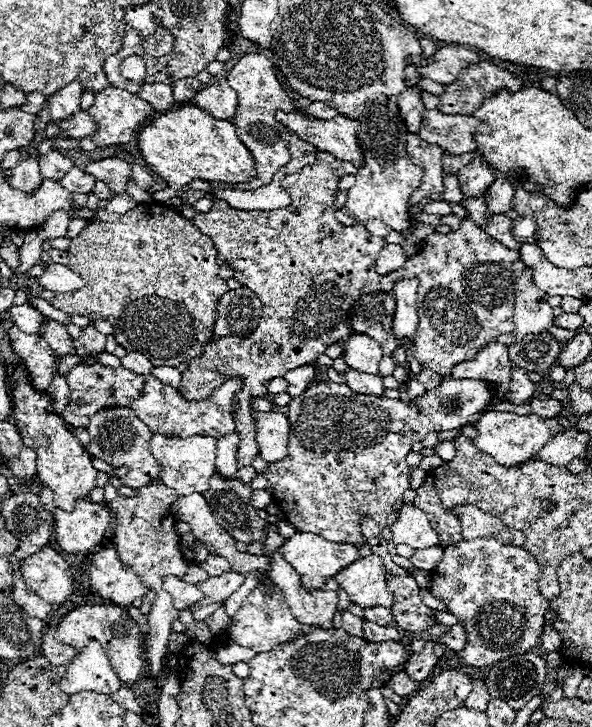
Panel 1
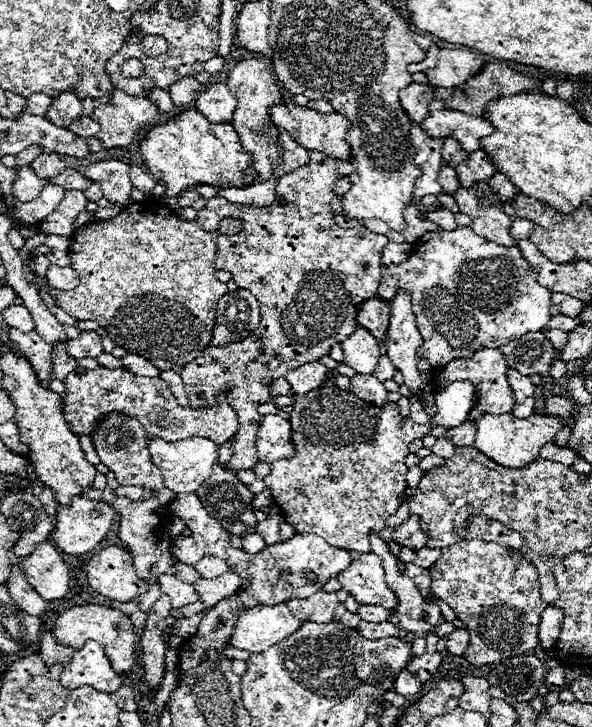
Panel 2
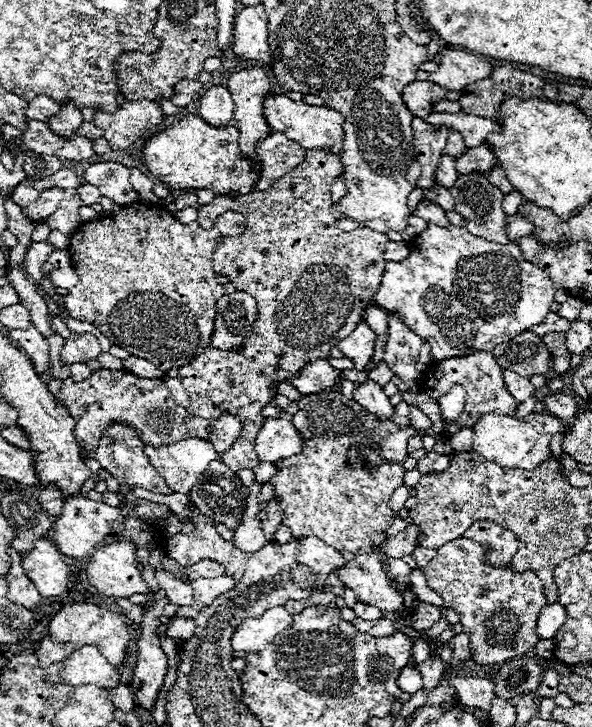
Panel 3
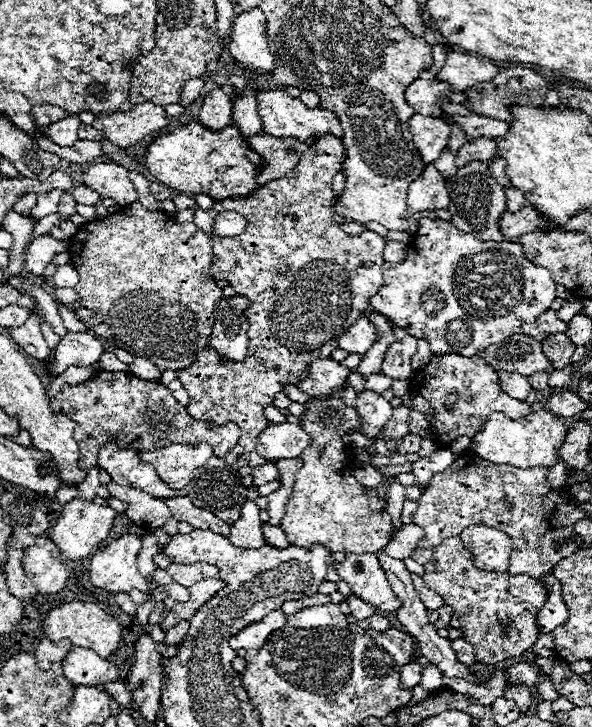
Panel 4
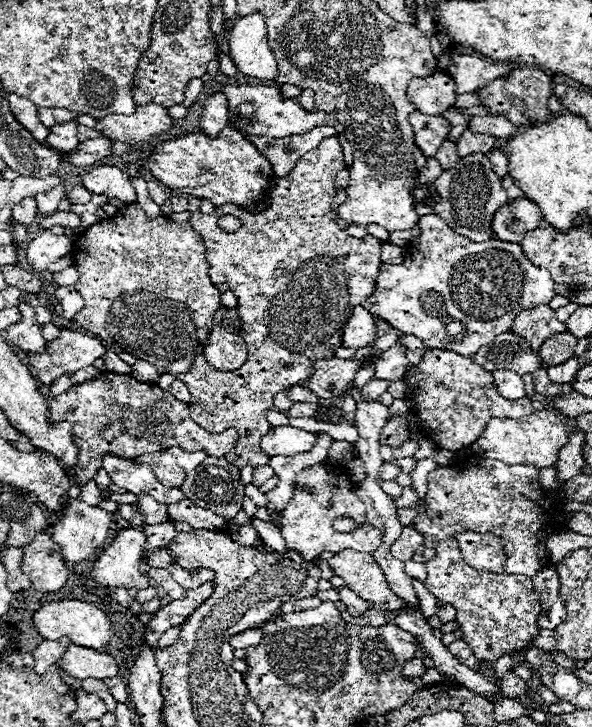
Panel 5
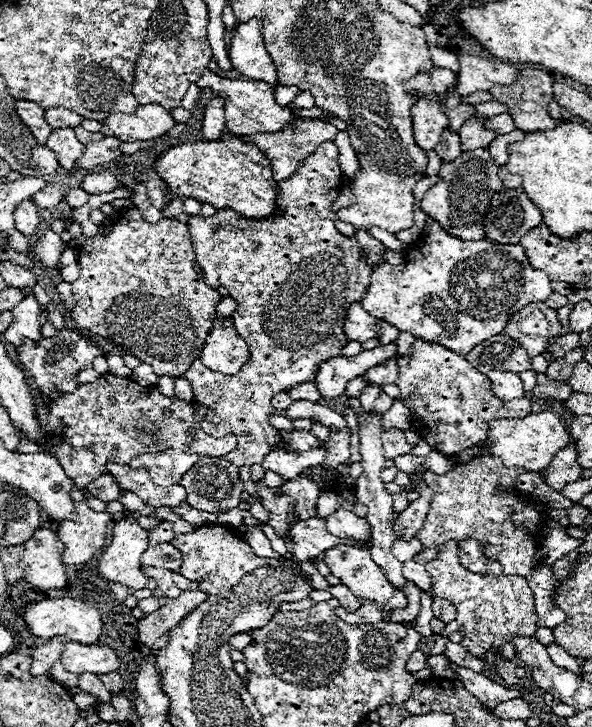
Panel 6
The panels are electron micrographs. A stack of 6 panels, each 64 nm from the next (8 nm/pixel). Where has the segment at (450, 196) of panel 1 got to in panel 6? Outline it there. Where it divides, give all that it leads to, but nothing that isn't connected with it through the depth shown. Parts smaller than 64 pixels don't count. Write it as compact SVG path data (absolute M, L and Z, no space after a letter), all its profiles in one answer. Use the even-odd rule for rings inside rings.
M446 128L442 132L442 140L440 144L436 146L436 152L442 160L454 160L460 156L462 148L460 148L460 134L458 132L452 132L450 128Z

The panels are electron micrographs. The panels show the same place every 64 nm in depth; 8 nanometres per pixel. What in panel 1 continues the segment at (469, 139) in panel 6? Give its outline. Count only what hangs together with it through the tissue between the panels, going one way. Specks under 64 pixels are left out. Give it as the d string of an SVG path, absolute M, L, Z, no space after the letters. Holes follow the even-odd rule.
M476 154L476 158L458 172L458 182L462 186L464 196L480 196L494 180L494 168L486 164L480 154Z

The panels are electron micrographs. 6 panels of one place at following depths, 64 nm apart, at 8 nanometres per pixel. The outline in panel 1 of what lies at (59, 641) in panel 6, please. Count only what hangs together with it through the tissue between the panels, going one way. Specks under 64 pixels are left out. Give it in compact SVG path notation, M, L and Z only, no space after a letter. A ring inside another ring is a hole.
M48 628L44 632L44 638L42 638L42 654L44 658L50 662L50 664L56 664L56 666L66 666L72 662L72 658L76 656L76 650L72 646L66 646L66 644L60 644L56 638L56 628Z

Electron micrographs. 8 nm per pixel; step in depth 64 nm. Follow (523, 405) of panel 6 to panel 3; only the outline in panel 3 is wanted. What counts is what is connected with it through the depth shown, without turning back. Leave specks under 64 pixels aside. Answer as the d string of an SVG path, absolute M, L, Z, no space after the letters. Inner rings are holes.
M474 352L470 356L454 356L442 362L434 362L430 370L426 370L420 378L420 388L430 396L432 402L438 402L440 396L444 396L452 386L464 386L466 388L466 404L462 414L456 420L444 422L444 434L454 434L462 428L474 428L480 420L480 416L488 412L516 412L518 402L510 396L510 392L504 386L502 380L502 368L494 362L490 352Z

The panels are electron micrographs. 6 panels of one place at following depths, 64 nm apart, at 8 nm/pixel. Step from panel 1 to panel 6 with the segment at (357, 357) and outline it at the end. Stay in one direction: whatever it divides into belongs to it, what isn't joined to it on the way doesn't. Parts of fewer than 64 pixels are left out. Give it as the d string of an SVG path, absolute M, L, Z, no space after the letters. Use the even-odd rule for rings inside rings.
M360 302L350 304L344 320L344 332L348 340L360 340L366 342L370 338L376 338L378 334L378 318L370 316Z

